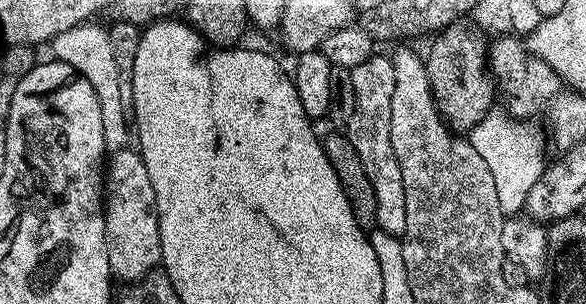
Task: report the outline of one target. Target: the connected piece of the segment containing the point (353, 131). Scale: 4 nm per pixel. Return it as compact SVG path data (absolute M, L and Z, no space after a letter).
M372 54L365 62L361 62L361 66L351 69L357 106L353 110L353 118L347 123L345 135L349 142L353 142L353 150L357 150L361 166L365 166L365 174L369 174L369 182L373 182L373 194L377 197L375 223L378 231L402 237L405 230L405 186L401 182L401 166L393 154L389 134L391 102L385 98L385 74L391 73L394 65L390 55Z

